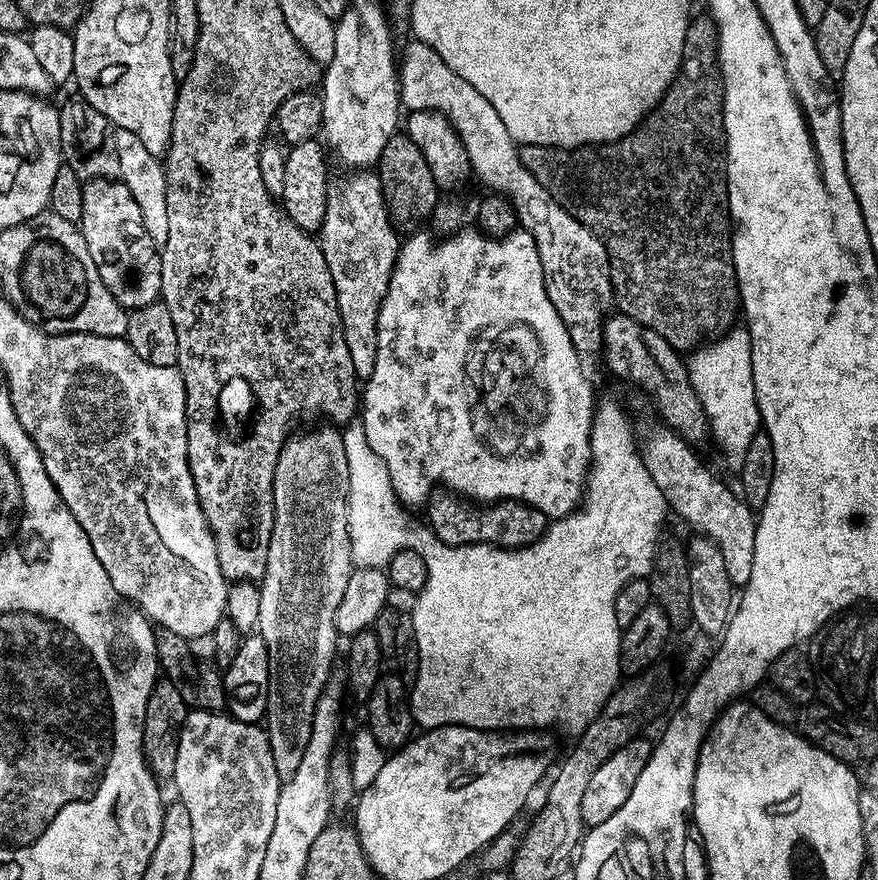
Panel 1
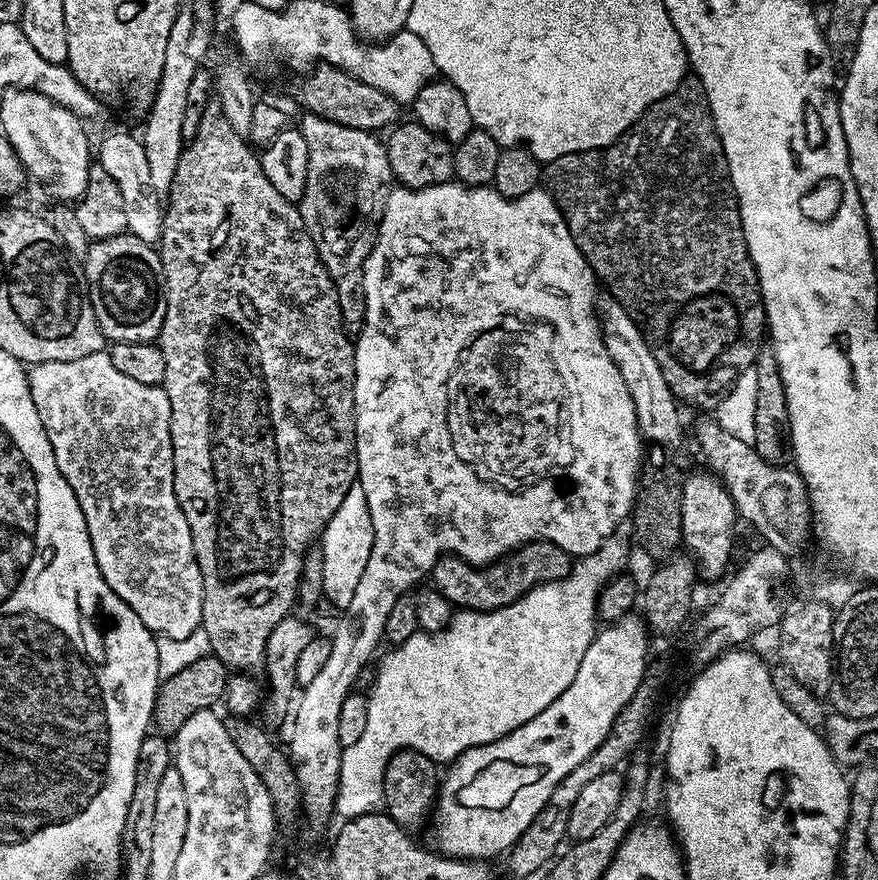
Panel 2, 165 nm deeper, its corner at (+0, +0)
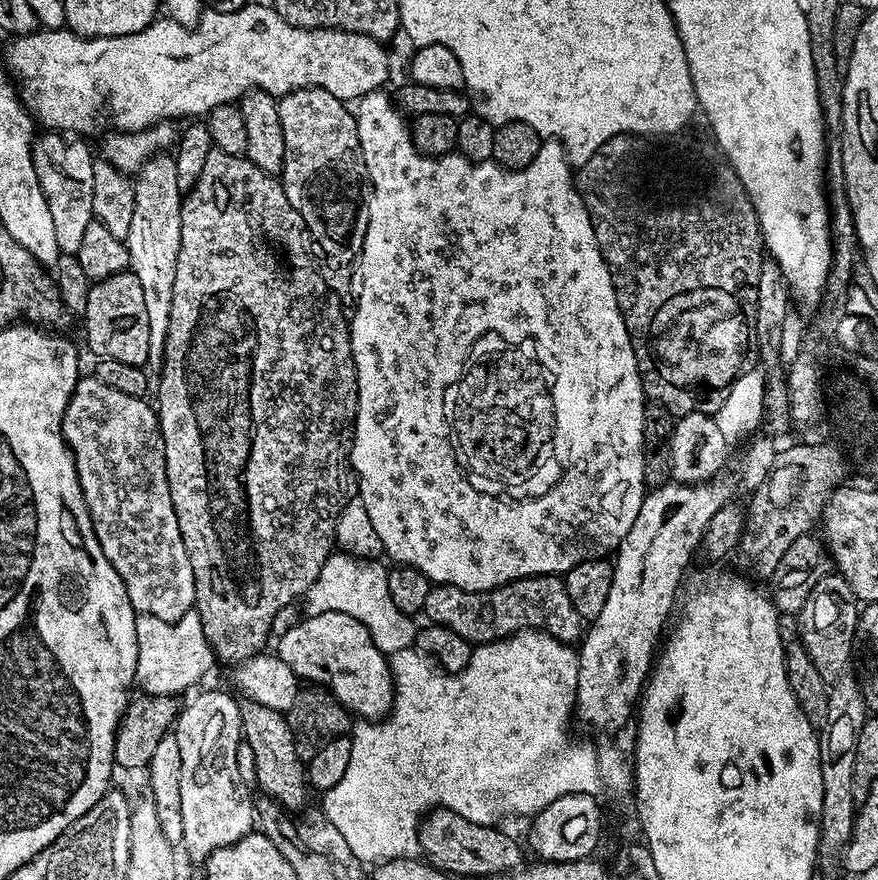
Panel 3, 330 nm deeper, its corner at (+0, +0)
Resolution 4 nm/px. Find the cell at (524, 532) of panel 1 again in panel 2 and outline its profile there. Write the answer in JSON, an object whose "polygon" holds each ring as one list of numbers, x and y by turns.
{"polygon":[[532,540,487,566,468,564,457,556,441,556,431,570,430,580,457,609,492,612,495,608,513,604,519,596,525,596,540,584,561,580,571,570,573,563,574,558,562,550,562,546,554,546,554,542,549,540]]}

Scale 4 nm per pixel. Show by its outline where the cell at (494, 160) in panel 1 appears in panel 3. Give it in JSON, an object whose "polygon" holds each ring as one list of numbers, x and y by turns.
{"polygon":[[252,2,245,3,244,7,239,8,237,12,213,12,211,10,204,10,195,27,180,25,178,22,169,18,157,18,152,21,150,26,146,26,146,30,142,30,138,34,94,36,89,38,87,36,77,36,75,32,69,30,67,27,62,27,27,32,24,36,11,37,7,42,9,44,4,48,5,65,3,64,3,67,18,81,19,91,22,93,23,99,26,101,27,107,30,109,33,117,39,123,41,120,46,126,44,127,45,129,55,130,61,134,94,131,100,124,100,107,107,100,108,120,116,127,113,129,117,133,144,132,148,128,154,127,155,124,180,122,183,116,190,116,188,118,207,117,208,113,213,112,218,106,239,101,253,90,269,92,271,96,279,98,299,88,321,88,330,94,334,94,334,98,345,102,355,102,360,97,368,93,377,92,382,87,385,87,386,85,384,84,390,76,390,60,387,52,384,50,385,45,381,41,374,40,366,34,346,32,342,28,299,28,290,22,286,22,286,18,279,16,275,7,268,5,267,8,264,4,252,4]]}

